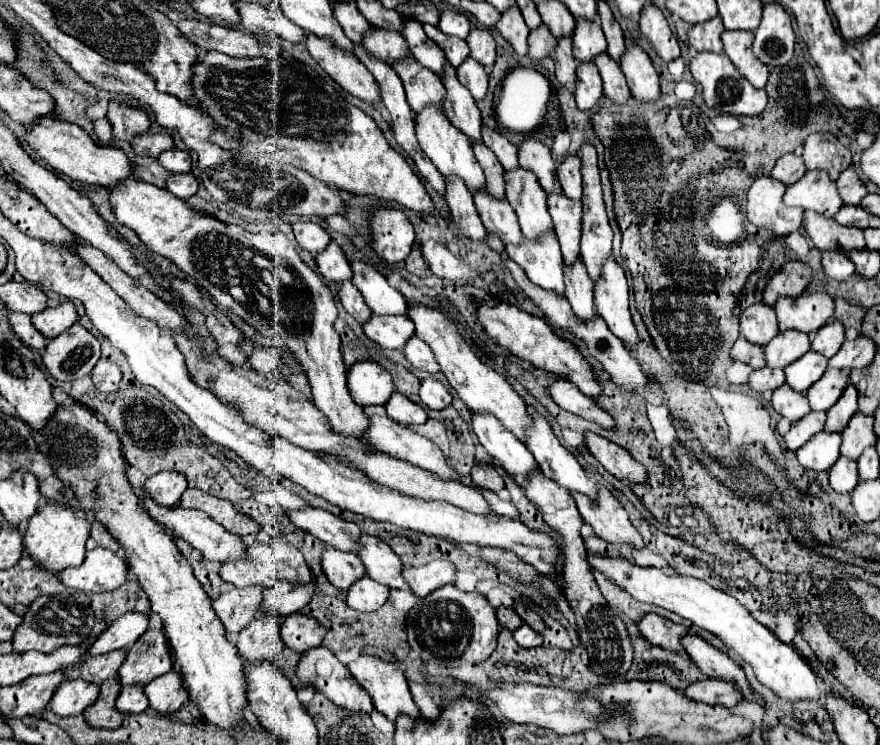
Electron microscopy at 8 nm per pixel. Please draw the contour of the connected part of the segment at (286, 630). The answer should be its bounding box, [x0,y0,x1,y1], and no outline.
[281,613,327,653]

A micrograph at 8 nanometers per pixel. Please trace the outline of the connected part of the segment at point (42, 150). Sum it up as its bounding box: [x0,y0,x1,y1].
[27,115,131,187]

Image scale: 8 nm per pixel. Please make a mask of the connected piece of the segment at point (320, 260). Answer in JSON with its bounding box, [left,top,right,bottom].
[317,241,353,283]

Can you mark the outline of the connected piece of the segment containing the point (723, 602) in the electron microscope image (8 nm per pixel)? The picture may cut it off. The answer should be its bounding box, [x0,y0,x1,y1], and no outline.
[587,553,825,705]

